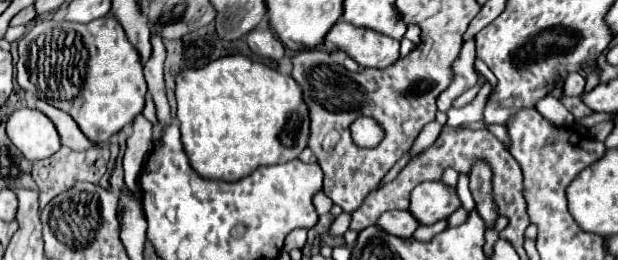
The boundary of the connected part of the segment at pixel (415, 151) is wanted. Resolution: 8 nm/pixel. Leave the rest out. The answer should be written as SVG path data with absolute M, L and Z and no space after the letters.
M431 121L429 125L425 125L425 129L419 133L419 137L415 139L415 145L411 149L411 157L413 155L419 155L425 147L431 147L437 139L437 135L441 133L441 125L437 121Z

